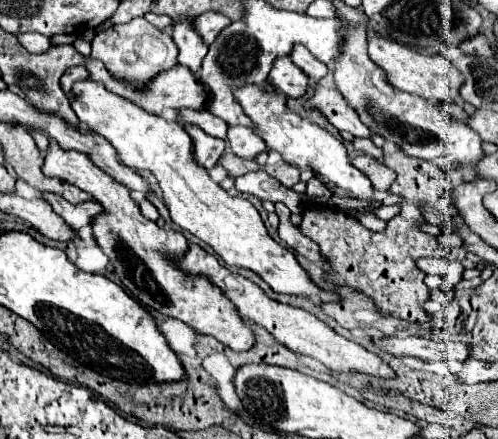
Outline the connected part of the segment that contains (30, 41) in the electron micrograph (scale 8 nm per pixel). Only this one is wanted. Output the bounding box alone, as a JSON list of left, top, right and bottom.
[17,34,53,54]

